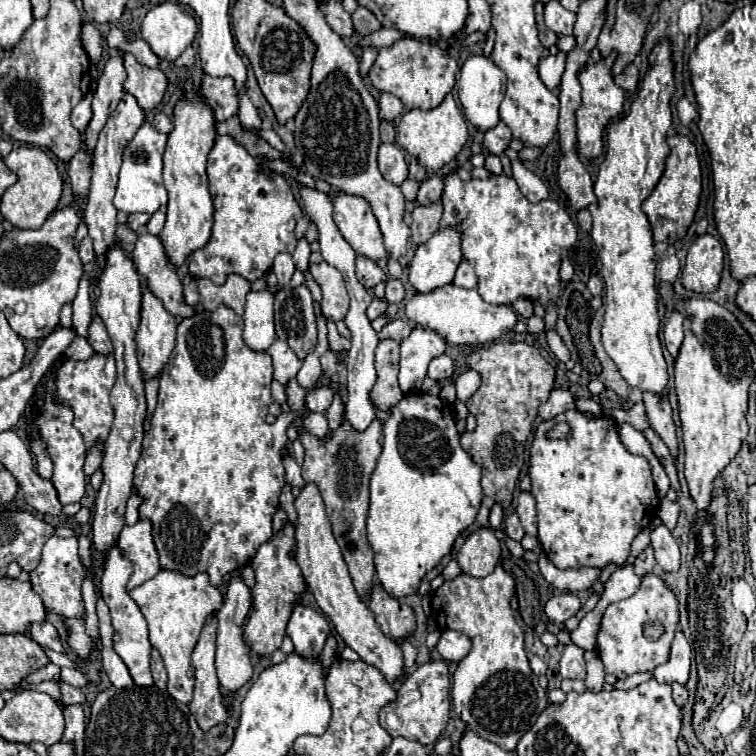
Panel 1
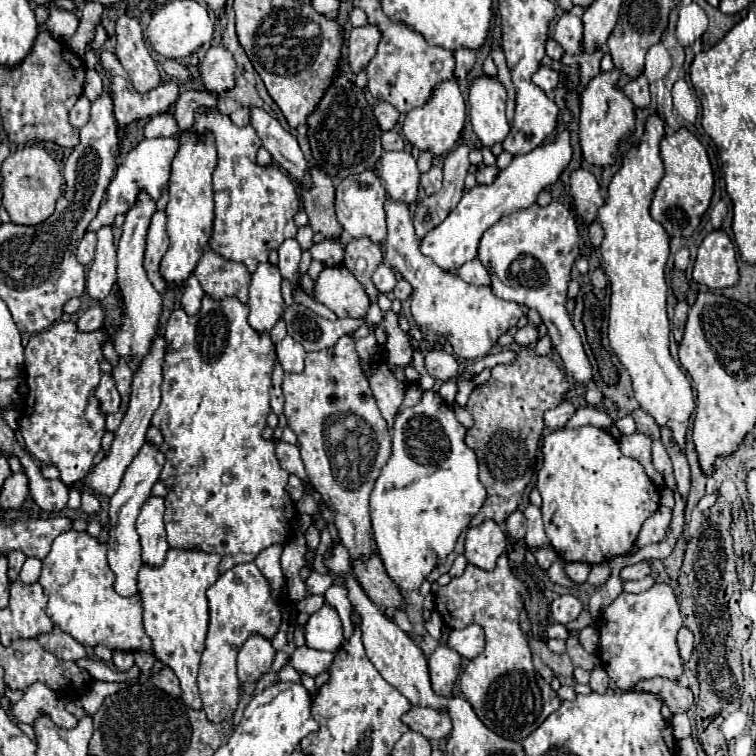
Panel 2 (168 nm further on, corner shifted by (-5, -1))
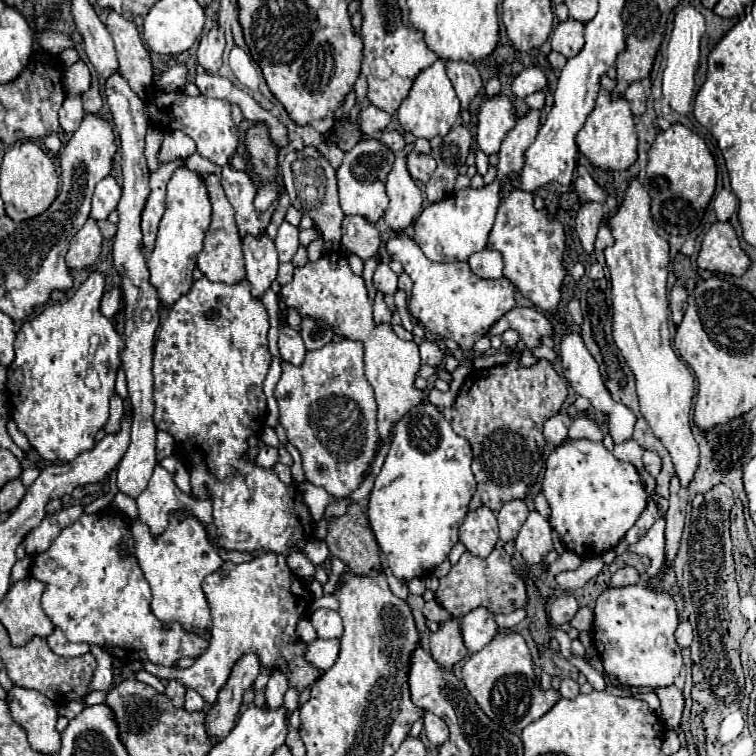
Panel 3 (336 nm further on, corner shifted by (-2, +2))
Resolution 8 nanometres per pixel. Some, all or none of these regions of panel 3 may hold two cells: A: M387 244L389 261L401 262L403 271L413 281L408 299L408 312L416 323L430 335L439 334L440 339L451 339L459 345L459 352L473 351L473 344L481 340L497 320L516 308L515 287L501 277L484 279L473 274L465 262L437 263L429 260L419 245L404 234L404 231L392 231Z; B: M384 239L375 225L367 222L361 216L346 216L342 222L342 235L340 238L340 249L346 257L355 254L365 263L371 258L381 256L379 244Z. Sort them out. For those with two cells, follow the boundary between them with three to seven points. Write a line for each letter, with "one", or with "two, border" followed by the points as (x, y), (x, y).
A: one
B: one

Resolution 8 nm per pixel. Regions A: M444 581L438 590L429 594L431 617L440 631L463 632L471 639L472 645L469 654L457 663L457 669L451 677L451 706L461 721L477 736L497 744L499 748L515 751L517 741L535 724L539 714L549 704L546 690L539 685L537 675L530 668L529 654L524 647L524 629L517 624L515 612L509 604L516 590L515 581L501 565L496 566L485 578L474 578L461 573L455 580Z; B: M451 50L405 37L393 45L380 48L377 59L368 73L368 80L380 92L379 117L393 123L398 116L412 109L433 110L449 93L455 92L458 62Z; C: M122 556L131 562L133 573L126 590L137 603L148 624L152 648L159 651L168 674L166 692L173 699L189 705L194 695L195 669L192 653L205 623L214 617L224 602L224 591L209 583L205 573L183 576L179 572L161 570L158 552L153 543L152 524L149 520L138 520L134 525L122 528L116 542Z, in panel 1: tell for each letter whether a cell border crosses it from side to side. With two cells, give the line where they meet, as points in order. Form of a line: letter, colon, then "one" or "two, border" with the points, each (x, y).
A: one
B: two, border (381, 93), (383, 91), (392, 93), (403, 104), (405, 110)
C: two, border (160, 570), (144, 582), (128, 592)

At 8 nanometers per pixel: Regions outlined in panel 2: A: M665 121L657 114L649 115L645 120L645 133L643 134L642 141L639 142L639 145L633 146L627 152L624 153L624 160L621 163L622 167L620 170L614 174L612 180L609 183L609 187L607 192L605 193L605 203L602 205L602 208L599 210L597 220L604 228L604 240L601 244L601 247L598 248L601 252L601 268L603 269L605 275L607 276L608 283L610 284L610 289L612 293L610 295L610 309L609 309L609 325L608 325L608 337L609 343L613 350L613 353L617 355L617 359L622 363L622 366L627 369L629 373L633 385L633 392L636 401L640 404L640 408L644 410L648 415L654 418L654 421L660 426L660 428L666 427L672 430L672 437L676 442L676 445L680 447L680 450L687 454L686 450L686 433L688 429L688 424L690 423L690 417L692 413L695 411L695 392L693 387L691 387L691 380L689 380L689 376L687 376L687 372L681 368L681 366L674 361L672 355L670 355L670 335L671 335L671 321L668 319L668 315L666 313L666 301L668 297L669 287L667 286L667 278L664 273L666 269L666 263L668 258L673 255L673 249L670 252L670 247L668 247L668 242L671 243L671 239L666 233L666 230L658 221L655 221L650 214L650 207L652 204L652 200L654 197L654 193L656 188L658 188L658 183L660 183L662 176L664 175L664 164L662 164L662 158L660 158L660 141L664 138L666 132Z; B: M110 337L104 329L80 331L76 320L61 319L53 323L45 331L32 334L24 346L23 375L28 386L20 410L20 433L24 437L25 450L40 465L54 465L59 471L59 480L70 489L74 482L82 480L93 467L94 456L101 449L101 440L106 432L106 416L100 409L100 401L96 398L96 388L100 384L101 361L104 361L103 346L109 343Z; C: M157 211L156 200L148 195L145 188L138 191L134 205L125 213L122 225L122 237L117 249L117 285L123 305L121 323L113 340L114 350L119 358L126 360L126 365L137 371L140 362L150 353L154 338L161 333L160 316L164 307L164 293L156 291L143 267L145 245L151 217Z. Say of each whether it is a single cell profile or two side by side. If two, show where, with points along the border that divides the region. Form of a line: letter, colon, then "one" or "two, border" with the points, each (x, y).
A: one
B: one
C: one

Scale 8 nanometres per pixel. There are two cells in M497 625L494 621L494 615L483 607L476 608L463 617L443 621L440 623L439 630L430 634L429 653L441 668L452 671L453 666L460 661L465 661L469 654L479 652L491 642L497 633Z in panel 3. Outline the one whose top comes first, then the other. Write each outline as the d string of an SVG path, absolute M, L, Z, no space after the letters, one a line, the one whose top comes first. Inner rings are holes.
M483 607L468 612L459 621L461 637L469 654L482 650L497 633L498 624L494 621L494 615Z
M459 618L443 621L439 630L430 634L429 653L441 668L448 671L466 660L469 653L461 637Z

